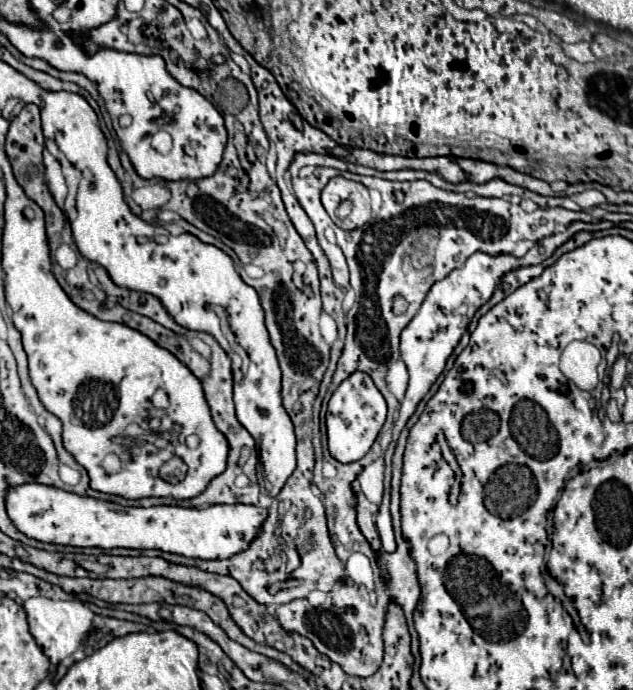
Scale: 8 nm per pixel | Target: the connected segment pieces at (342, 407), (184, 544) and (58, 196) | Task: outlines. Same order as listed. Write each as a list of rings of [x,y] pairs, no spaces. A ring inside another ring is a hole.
[[[355,372],[345,378],[333,392],[327,406],[326,424],[331,456],[339,462],[355,462],[357,458],[363,458],[363,454],[367,454],[373,446],[386,415],[386,401],[367,374]]]
[[[23,484],[7,494],[7,514],[13,524],[29,538],[63,546],[99,546],[99,548],[139,548],[163,550],[187,558],[217,560],[229,558],[249,546],[257,536],[267,508],[251,504],[183,508],[183,506],[151,506],[125,508],[115,502],[77,496],[53,486]]]
[[[44,151],[43,164],[45,166],[45,178],[47,178],[47,186],[55,198],[57,204],[63,204],[65,200],[65,194],[67,194],[67,184],[65,184],[65,178],[63,178],[63,172],[61,172],[61,162],[49,154],[49,152]]]

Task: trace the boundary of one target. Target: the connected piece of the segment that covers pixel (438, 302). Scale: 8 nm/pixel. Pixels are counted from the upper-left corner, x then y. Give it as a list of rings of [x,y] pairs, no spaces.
[[[573,222],[573,224],[569,224],[569,226],[567,226],[567,232],[561,232],[561,234],[553,234],[553,236],[547,236],[547,238],[543,238],[543,240],[539,240],[539,242],[537,242],[537,244],[535,244],[535,246],[533,246],[533,248],[531,248],[531,250],[529,250],[529,252],[527,252],[525,256],[521,256],[521,258],[517,258],[517,256],[513,256],[513,254],[497,254],[497,256],[491,256],[491,254],[483,254],[483,252],[475,252],[475,254],[473,254],[473,256],[471,256],[471,258],[469,258],[469,260],[467,260],[467,262],[465,262],[465,264],[463,264],[461,268],[455,268],[455,270],[453,270],[453,272],[451,272],[451,274],[449,274],[447,278],[443,278],[443,280],[439,280],[439,282],[435,282],[435,284],[431,286],[431,290],[427,292],[427,296],[425,296],[425,300],[423,300],[423,304],[421,304],[421,308],[419,308],[419,312],[417,312],[417,314],[415,314],[415,318],[413,318],[413,320],[411,320],[411,322],[409,322],[409,324],[407,324],[405,328],[403,328],[403,332],[401,332],[400,335],[400,344],[399,344],[400,358],[403,360],[403,362],[405,362],[409,373],[409,381],[408,381],[407,388],[409,388],[409,384],[411,384],[411,378],[417,378],[417,404],[419,404],[419,402],[423,400],[423,396],[425,396],[425,394],[429,392],[429,388],[431,388],[431,386],[435,384],[435,380],[437,380],[437,376],[439,376],[439,374],[443,372],[443,368],[445,368],[445,362],[447,362],[447,358],[451,356],[451,352],[453,352],[453,348],[457,346],[457,342],[461,340],[461,336],[463,336],[463,334],[467,332],[467,326],[469,326],[469,322],[473,320],[473,314],[475,314],[475,312],[477,312],[477,310],[481,308],[481,304],[485,304],[485,302],[487,302],[487,300],[489,300],[489,298],[493,296],[493,292],[495,292],[495,290],[497,290],[497,286],[499,286],[499,280],[501,280],[501,278],[503,278],[503,276],[505,276],[505,274],[507,274],[509,270],[515,270],[515,268],[519,268],[519,266],[531,266],[531,264],[541,264],[543,260],[547,260],[547,258],[549,258],[549,256],[551,256],[551,254],[553,254],[553,252],[555,252],[555,250],[557,250],[557,248],[559,248],[559,246],[561,246],[563,242],[567,242],[567,240],[569,240],[569,238],[571,238],[571,236],[573,236],[575,232],[579,232],[581,228],[583,228],[583,230],[591,230],[591,232],[597,232],[597,230],[601,230],[601,228],[605,228],[605,226],[607,226],[607,222],[595,222],[595,224],[585,224],[585,222]]]

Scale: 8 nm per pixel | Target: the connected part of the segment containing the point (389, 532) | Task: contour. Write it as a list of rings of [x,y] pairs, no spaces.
[[[385,491],[382,503],[376,516],[376,527],[385,552],[395,550],[395,538],[393,538],[393,524],[390,513],[390,491]]]

